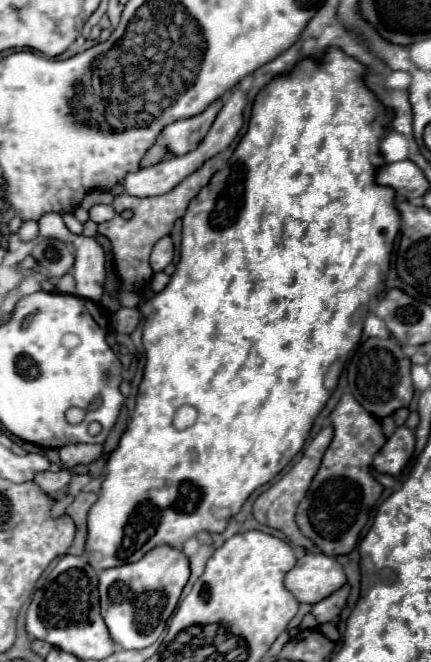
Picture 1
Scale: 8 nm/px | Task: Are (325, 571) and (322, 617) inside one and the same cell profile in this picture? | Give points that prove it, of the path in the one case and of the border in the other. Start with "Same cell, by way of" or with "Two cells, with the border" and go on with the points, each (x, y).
Two cells, with the border (312, 605), (334, 594), (347, 583)

